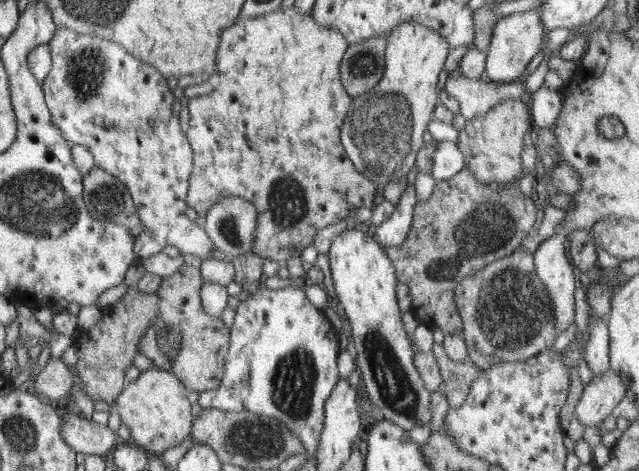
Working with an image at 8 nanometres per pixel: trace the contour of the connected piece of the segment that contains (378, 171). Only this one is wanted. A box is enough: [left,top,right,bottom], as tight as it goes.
[340,19,451,187]

